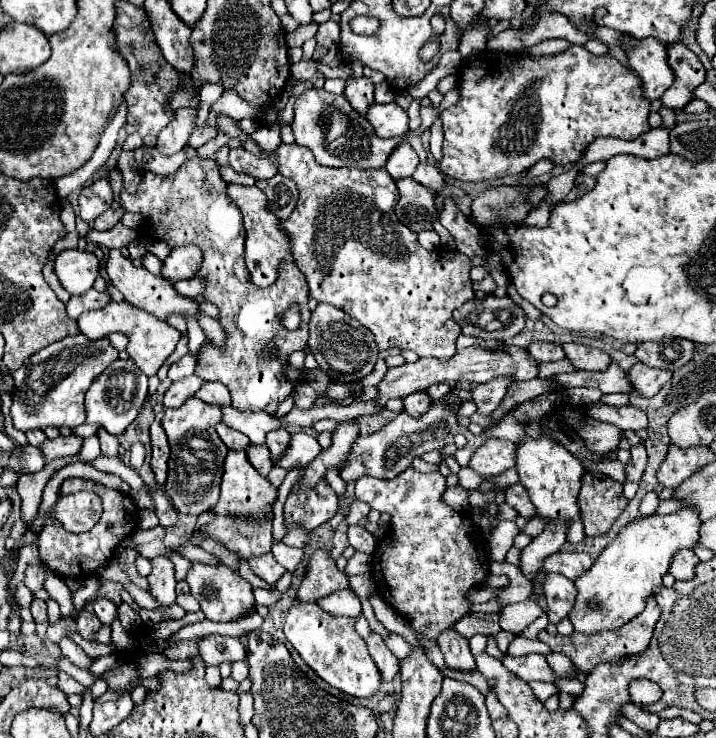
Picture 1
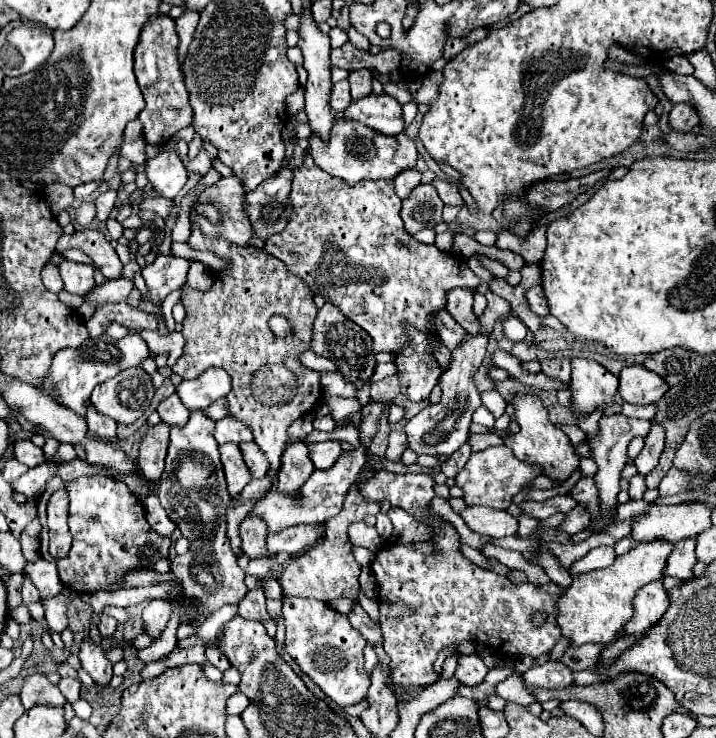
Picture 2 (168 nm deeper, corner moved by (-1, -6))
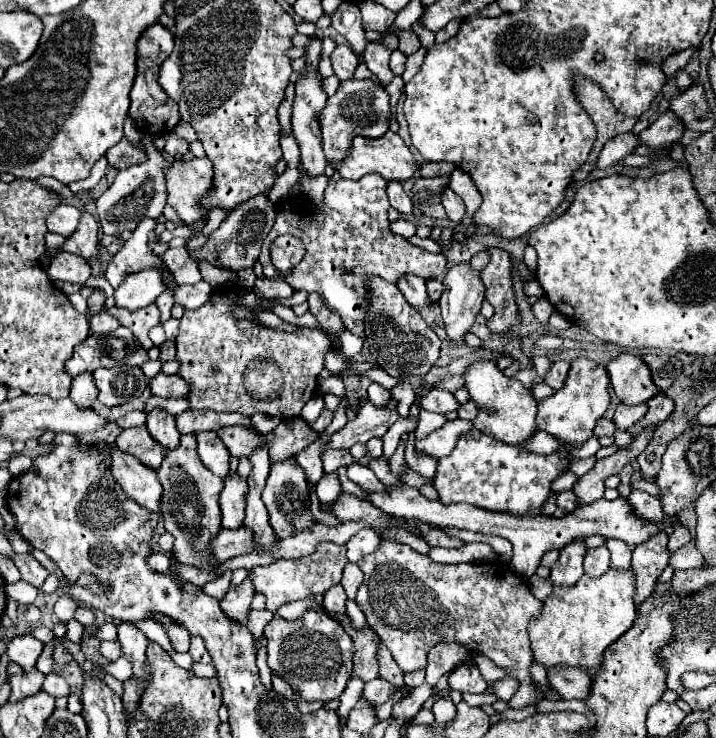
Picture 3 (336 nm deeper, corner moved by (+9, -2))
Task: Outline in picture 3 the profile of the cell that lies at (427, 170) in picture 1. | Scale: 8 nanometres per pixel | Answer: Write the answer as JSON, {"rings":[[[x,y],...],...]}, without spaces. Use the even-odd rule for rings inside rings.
{"rings":[[[447,187],[447,189],[443,191],[443,195],[441,195],[441,203],[443,203],[445,211],[447,211],[447,217],[449,217],[453,223],[459,223],[459,221],[463,219],[463,215],[465,215],[463,199],[461,199],[457,193],[453,193],[449,187]]]}

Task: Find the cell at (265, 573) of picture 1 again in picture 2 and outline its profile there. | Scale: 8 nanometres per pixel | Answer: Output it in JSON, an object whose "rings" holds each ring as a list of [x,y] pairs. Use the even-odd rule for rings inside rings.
{"rings":[[[247,515],[241,521],[239,533],[241,533],[241,541],[243,541],[243,553],[247,553],[249,559],[271,557],[271,555],[267,555],[267,549],[265,549],[267,525],[263,525],[263,519],[261,517]]]}

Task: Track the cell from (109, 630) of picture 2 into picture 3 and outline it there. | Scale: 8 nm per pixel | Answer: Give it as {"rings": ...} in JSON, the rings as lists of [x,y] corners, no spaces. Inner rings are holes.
{"rings":[[[79,607],[79,609],[75,611],[75,619],[77,619],[83,627],[93,627],[93,625],[95,625],[95,615],[93,615],[93,611],[87,609],[87,607]]]}

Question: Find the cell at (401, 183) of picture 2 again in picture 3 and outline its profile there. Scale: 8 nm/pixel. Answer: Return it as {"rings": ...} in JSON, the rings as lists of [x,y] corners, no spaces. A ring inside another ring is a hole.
{"rings":[[[389,181],[387,195],[389,195],[391,207],[395,207],[403,217],[409,217],[411,215],[411,209],[413,209],[411,199],[407,197],[407,193],[405,193],[405,189],[403,189],[403,185],[399,181]]]}

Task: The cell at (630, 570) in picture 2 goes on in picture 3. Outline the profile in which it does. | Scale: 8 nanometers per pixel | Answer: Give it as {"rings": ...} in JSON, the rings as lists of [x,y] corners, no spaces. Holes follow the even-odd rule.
{"rings":[[[609,569],[601,577],[583,575],[577,585],[553,587],[551,595],[543,603],[543,611],[529,623],[529,639],[533,657],[545,667],[563,663],[575,665],[585,671],[595,671],[601,665],[603,651],[615,643],[637,617],[633,603],[635,573],[631,569]]]}

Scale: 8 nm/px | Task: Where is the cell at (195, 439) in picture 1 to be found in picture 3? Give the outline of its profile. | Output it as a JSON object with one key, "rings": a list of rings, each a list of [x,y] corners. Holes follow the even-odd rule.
{"rings":[[[187,433],[181,435],[181,443],[177,449],[167,449],[165,451],[165,459],[161,463],[161,467],[157,469],[157,477],[161,481],[163,487],[163,495],[161,495],[161,517],[165,523],[165,529],[175,537],[175,545],[173,545],[173,555],[181,565],[193,565],[201,571],[205,571],[207,575],[217,575],[217,567],[221,565],[219,561],[215,561],[213,553],[209,551],[213,539],[217,537],[217,533],[221,531],[221,505],[219,505],[219,493],[223,489],[223,479],[217,477],[215,473],[211,473],[203,461],[199,459],[197,453],[197,437],[195,433]]]}

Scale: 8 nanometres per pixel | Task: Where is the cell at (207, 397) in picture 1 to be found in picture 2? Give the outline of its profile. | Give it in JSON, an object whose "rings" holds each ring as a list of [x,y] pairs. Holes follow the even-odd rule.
{"rings":[[[219,367],[207,369],[203,375],[191,381],[181,381],[175,387],[175,393],[179,395],[179,399],[189,411],[205,409],[213,401],[227,397],[229,391],[231,391],[231,377],[225,369],[219,369]]]}

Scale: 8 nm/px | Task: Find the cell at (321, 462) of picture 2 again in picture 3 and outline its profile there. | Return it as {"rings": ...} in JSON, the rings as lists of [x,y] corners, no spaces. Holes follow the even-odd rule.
{"rings":[[[391,401],[387,409],[375,407],[373,403],[365,403],[357,417],[349,421],[341,431],[333,433],[321,449],[351,449],[355,443],[367,443],[371,437],[383,437],[387,429],[397,421],[395,407],[395,401]]]}

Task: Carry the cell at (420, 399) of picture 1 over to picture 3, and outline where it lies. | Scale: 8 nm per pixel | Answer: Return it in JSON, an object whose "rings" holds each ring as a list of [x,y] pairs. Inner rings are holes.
{"rings":[[[369,281],[369,287],[373,289],[373,297],[365,317],[365,341],[373,361],[399,381],[423,379],[439,357],[439,337],[423,321],[419,311],[405,301],[395,285],[389,285],[387,281]]]}

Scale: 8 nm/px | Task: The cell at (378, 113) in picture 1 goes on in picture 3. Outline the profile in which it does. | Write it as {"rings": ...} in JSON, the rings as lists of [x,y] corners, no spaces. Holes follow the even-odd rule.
{"rings":[[[349,79],[343,81],[337,89],[337,93],[333,97],[327,99],[327,107],[323,109],[321,117],[319,117],[319,125],[321,125],[321,133],[323,133],[323,151],[327,155],[327,161],[331,165],[337,165],[351,149],[351,139],[355,135],[363,135],[363,137],[383,137],[389,129],[389,117],[391,117],[391,109],[389,109],[389,93],[371,81],[357,81],[357,79]]]}

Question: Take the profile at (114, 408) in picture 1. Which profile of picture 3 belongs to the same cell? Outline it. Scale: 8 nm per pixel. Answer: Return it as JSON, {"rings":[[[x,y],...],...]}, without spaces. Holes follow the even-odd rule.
{"rings":[[[127,365],[97,369],[93,373],[93,379],[99,389],[99,401],[107,407],[123,405],[131,397],[141,395],[147,387],[143,371],[139,367],[127,367]]]}

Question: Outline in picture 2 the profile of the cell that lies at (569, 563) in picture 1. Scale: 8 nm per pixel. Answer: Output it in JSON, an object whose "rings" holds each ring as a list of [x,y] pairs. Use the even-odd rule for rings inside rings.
{"rings":[[[599,545],[595,549],[591,549],[585,557],[577,559],[569,571],[571,575],[579,575],[579,573],[587,573],[591,569],[597,569],[597,567],[605,567],[607,563],[611,563],[615,559],[615,551],[611,545]]]}

